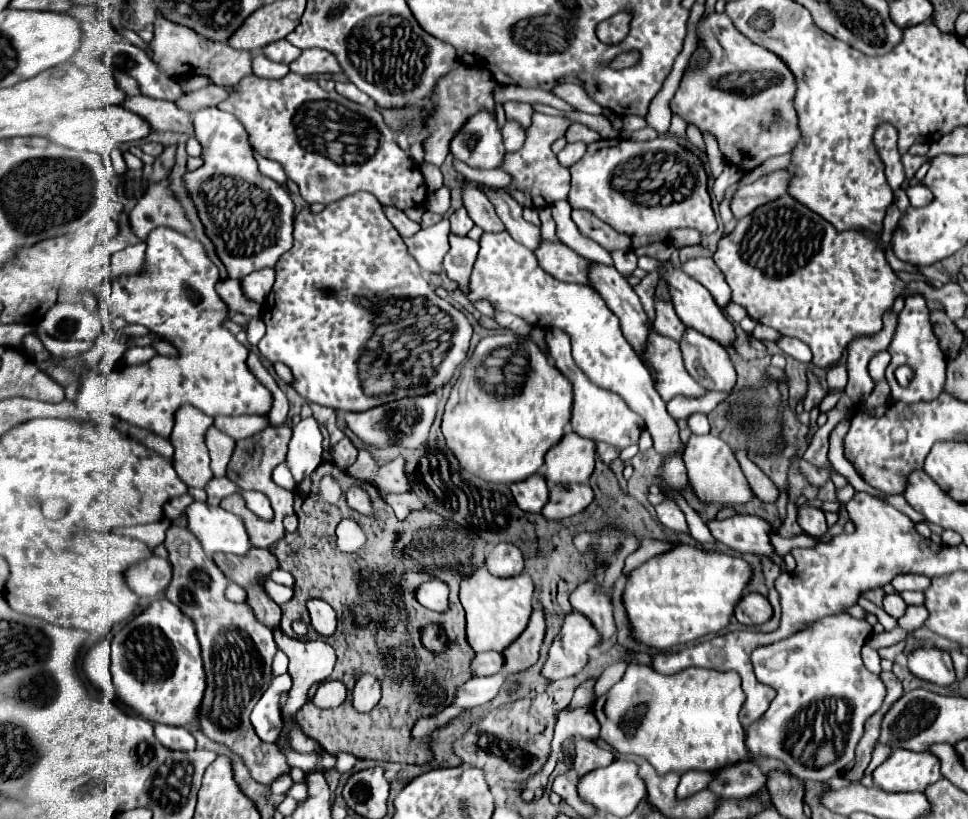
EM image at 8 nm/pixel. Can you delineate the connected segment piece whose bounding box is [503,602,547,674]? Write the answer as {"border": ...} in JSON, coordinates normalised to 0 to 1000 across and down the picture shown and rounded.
{"border":[[[553,735],[551,745],[553,747],[549,750],[544,769],[530,786],[526,786],[520,794],[520,799],[522,799],[522,821],[524,823],[538,821],[538,818],[546,816],[549,811],[553,811],[555,803],[557,803],[557,791],[561,786],[565,767],[563,767],[561,740],[557,735]]]}

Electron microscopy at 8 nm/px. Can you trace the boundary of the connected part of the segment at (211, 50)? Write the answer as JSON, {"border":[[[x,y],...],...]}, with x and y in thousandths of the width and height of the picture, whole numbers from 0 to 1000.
{"border":[[[162,17],[160,24],[160,46],[154,54],[156,59],[156,71],[160,73],[162,81],[175,93],[193,93],[195,88],[201,90],[212,90],[220,100],[230,103],[230,105],[243,105],[247,103],[249,95],[259,90],[259,66],[251,61],[243,61],[237,54],[226,54],[226,51],[216,51],[208,46],[206,42],[199,42],[199,37],[191,37],[189,32],[179,32],[177,27],[170,27],[166,17]]]}

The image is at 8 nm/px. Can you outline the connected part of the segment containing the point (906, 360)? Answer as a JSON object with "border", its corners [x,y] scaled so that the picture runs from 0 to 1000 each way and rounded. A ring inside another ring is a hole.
{"border":[[[942,360],[935,365],[927,413],[923,413],[923,422],[918,422],[918,432],[920,432],[920,444],[916,447],[914,462],[920,471],[920,486],[923,488],[931,488],[931,491],[939,491],[939,493],[962,491],[964,486],[968,486],[974,479],[978,440],[976,440],[976,432],[970,422],[970,413],[964,405],[964,398],[962,398],[962,391],[960,391],[960,376],[954,361]],[[933,444],[937,444],[945,452],[945,462],[943,462],[941,471],[937,471],[937,474],[929,471],[927,464],[925,464],[925,452]]]}

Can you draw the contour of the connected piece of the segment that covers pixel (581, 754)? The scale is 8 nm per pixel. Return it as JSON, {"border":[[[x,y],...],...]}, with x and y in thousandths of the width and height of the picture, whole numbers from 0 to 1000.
{"border":[[[596,901],[594,904],[594,930],[592,930],[592,940],[596,943],[596,947],[604,947],[611,940],[629,935],[635,928],[635,921],[629,916],[623,916],[619,911],[615,911],[615,906],[604,904],[604,901]]]}

